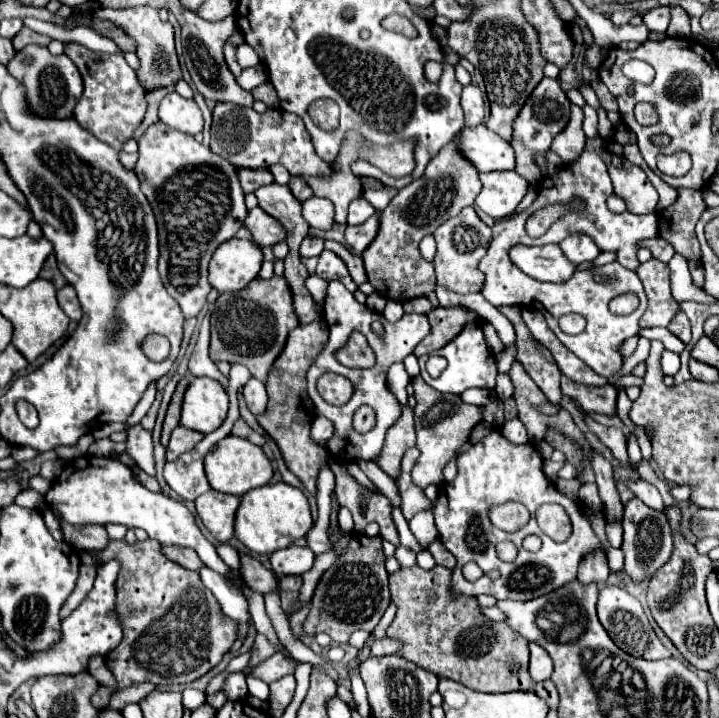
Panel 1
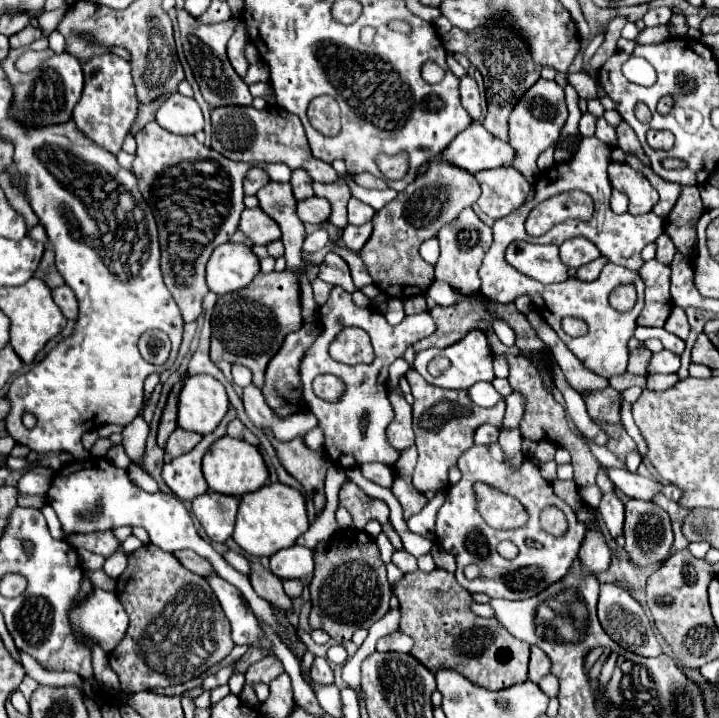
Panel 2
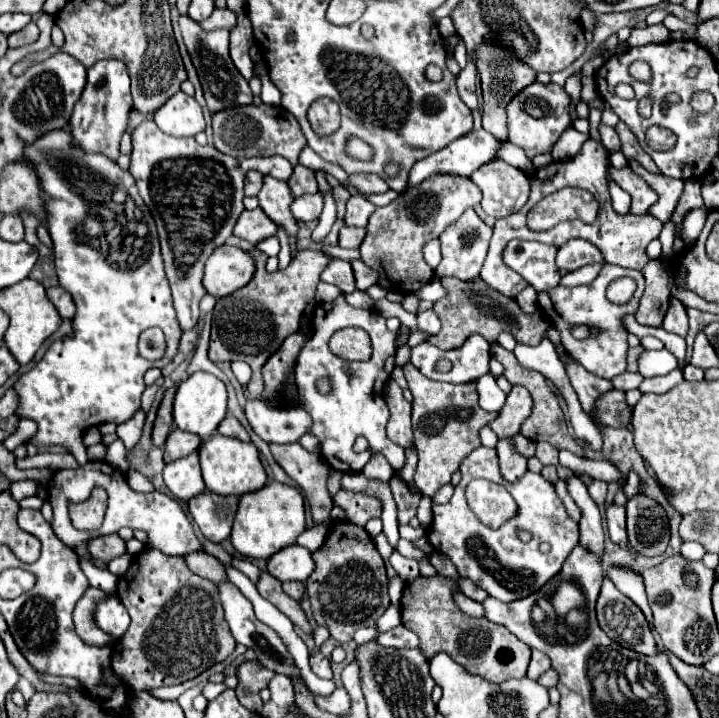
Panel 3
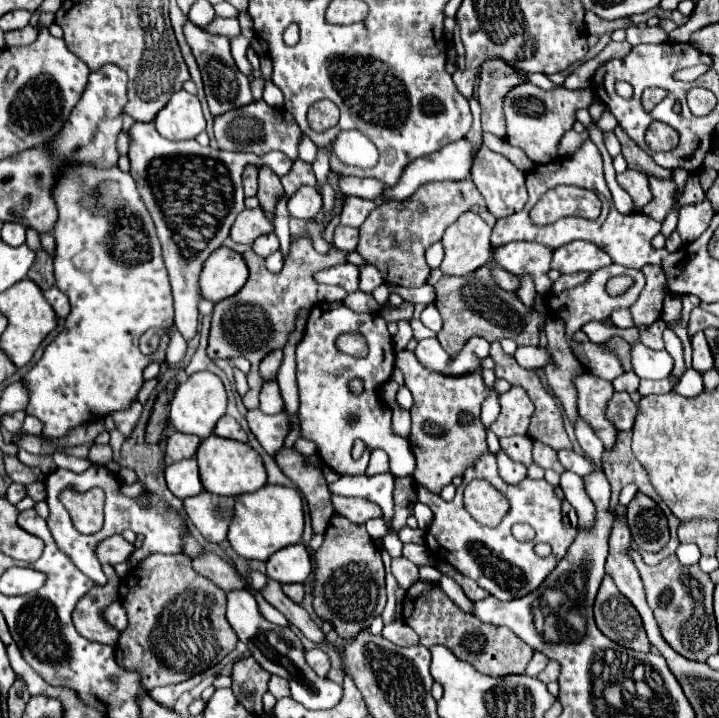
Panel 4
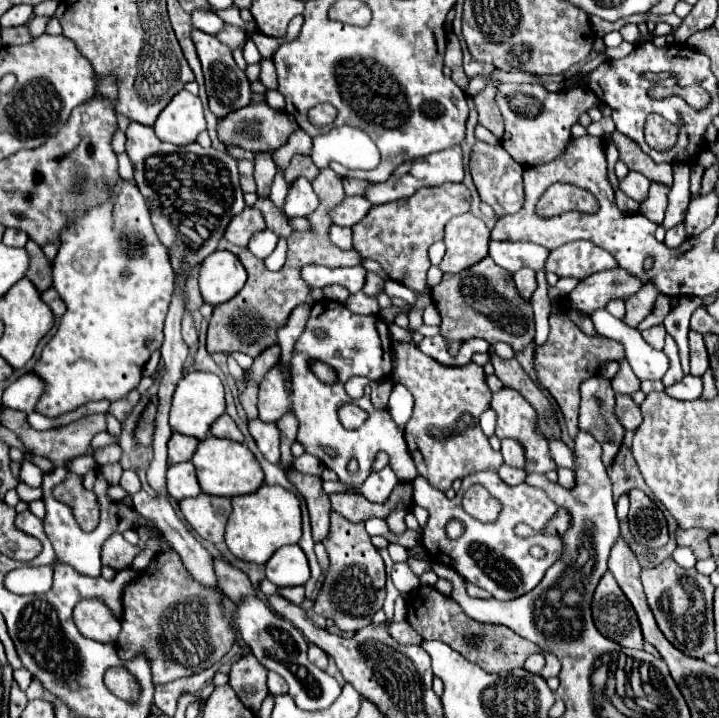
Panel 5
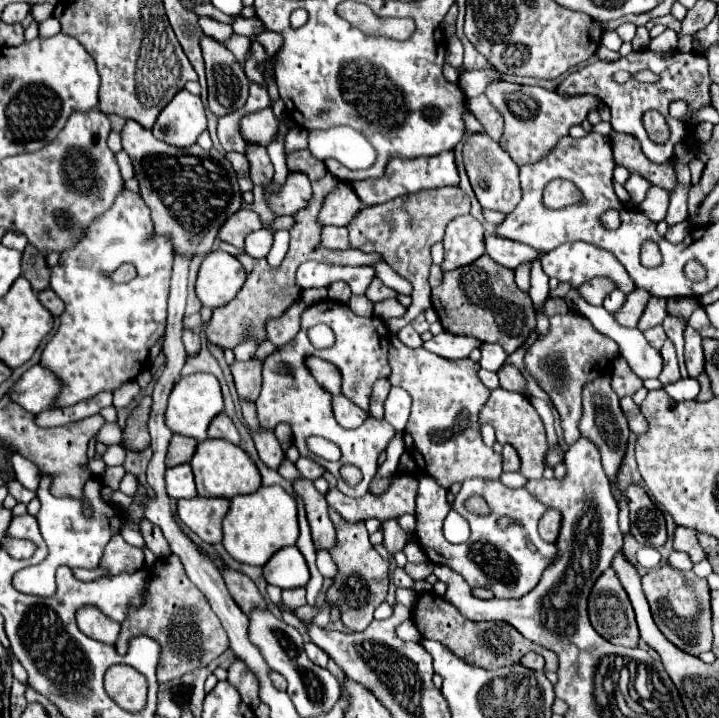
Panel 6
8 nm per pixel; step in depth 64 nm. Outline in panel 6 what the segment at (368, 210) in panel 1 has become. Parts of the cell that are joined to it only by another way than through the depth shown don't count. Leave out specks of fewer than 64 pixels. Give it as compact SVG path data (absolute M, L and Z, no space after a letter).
M338 182L336 188L326 194L318 214L318 222L324 226L346 226L360 208L360 198L352 192L352 188L346 182Z

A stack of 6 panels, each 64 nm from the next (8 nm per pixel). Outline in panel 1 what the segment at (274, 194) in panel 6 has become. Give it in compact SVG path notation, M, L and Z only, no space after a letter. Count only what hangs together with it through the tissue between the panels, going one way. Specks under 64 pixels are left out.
M314 196L306 202L302 202L302 216L312 228L328 230L332 226L332 216L334 216L332 202L328 198L316 198Z

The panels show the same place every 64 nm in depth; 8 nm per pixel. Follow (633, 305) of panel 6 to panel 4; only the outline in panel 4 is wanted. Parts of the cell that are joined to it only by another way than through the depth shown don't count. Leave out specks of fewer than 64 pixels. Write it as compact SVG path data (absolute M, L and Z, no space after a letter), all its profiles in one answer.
M646 264L642 272L646 274L646 286L632 304L630 314L634 324L654 324L662 314L662 302L668 294L664 288L664 272L652 264Z

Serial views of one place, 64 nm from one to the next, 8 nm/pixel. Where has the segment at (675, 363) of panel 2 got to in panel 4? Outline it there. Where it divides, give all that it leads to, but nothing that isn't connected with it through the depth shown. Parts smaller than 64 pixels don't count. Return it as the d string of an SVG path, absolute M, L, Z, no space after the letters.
M640 340L630 344L630 354L632 354L632 370L636 372L638 378L648 380L666 378L674 364L666 350L652 350L644 346Z

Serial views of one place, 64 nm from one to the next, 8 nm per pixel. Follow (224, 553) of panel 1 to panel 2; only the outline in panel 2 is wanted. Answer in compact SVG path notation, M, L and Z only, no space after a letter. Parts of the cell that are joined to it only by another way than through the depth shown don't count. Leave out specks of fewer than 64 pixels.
M226 552L226 554L224 554L224 560L226 560L230 566L234 566L238 572L250 574L250 562L248 562L248 558L244 558L242 554L238 554L238 552Z

